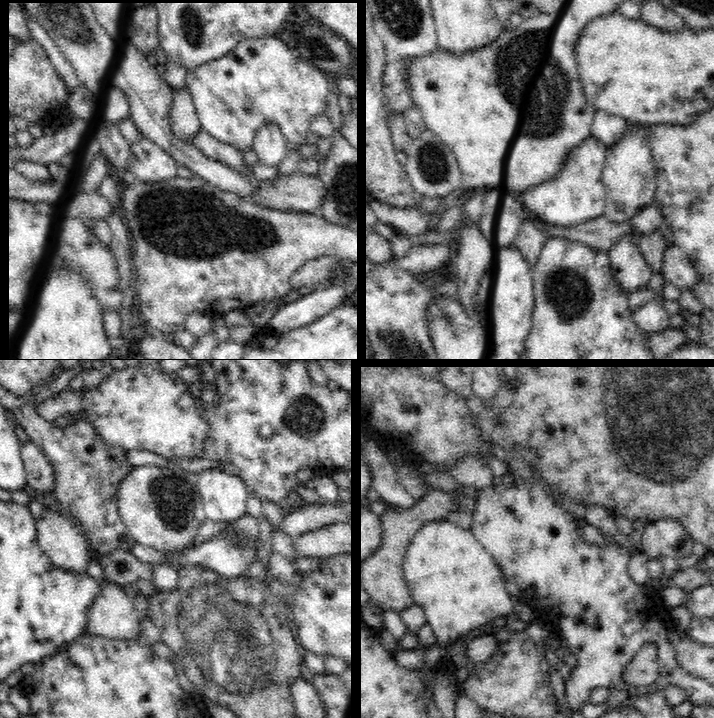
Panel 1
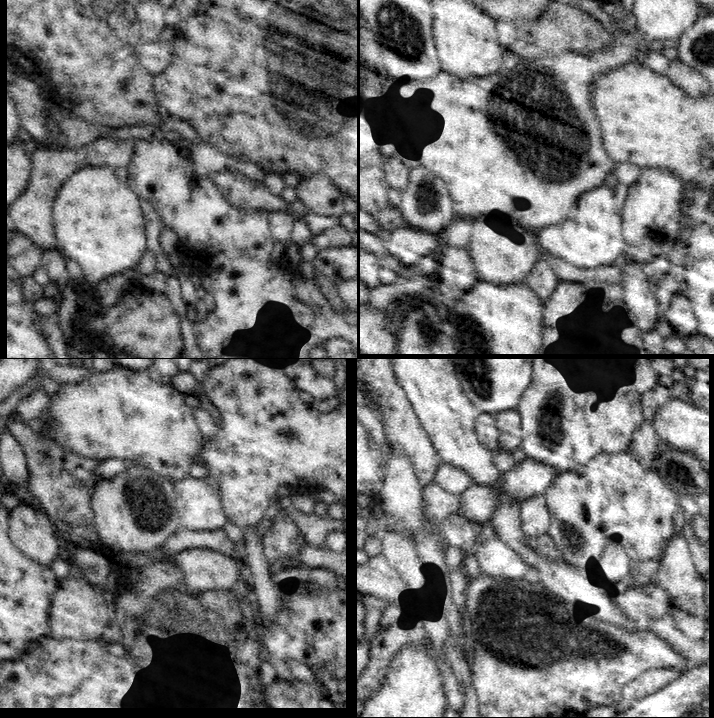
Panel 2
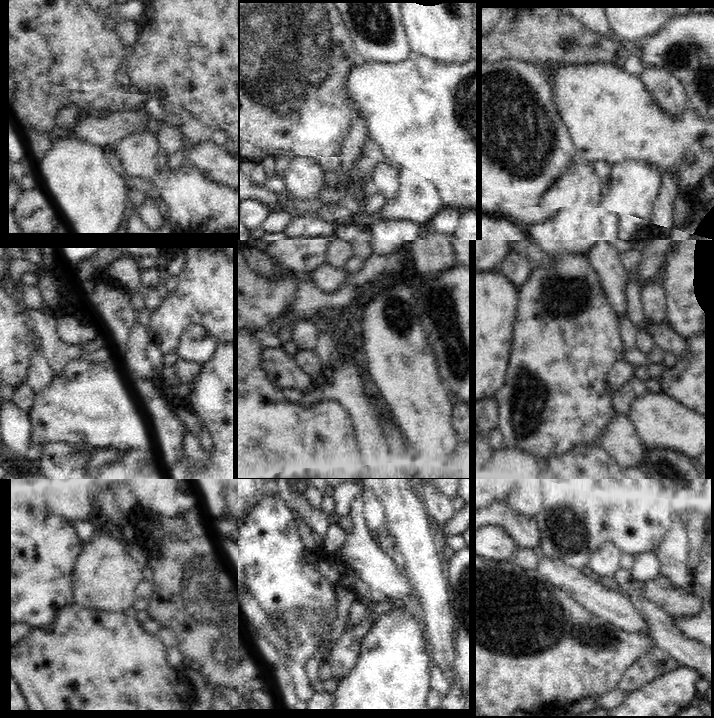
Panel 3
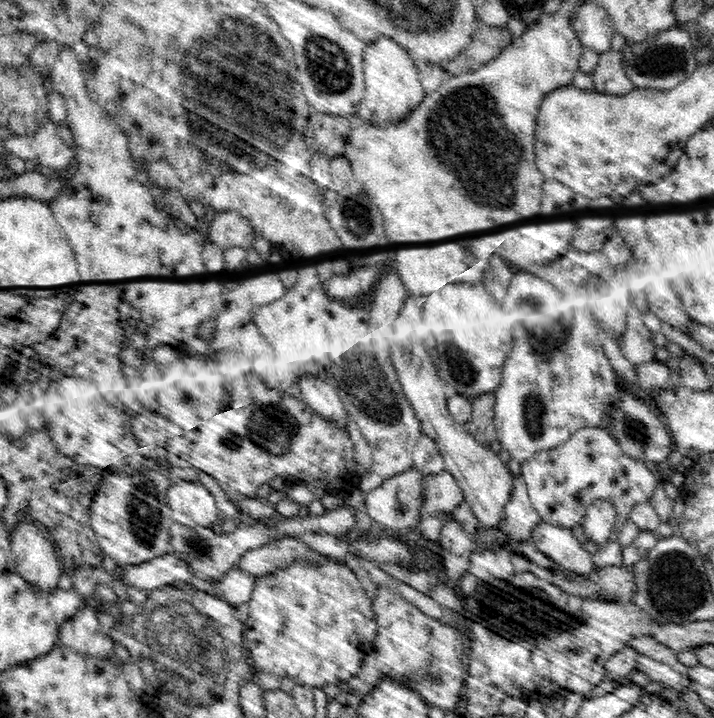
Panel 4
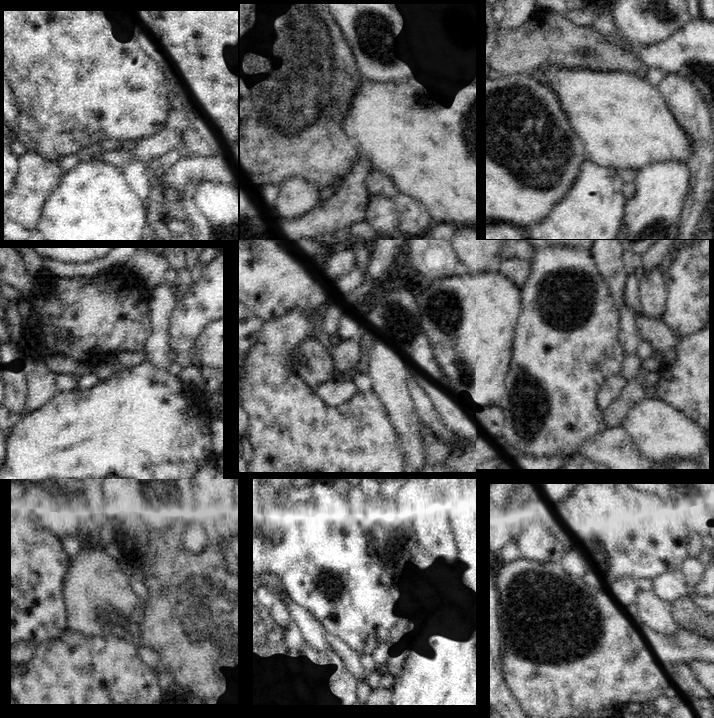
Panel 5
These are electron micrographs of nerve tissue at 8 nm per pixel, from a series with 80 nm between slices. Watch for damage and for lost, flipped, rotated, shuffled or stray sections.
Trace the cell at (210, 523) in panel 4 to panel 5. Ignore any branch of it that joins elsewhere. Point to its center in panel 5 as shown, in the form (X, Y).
(213, 480)

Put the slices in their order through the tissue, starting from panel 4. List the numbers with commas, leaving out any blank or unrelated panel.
4, 1, 2, 3, 5

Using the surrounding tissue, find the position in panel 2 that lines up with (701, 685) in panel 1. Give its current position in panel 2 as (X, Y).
(337, 347)

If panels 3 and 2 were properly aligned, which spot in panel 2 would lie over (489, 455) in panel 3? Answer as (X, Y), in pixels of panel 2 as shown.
(515, 460)

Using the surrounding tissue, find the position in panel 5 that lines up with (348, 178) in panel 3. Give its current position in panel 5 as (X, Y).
(340, 205)

